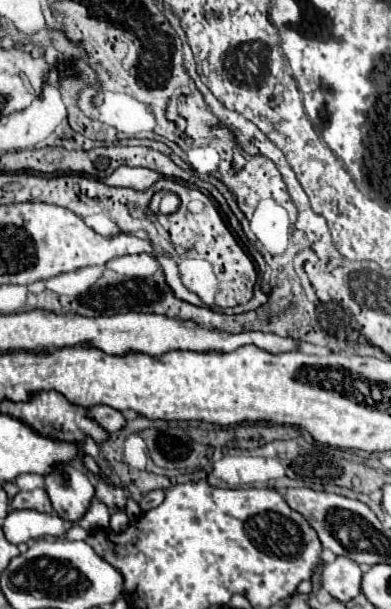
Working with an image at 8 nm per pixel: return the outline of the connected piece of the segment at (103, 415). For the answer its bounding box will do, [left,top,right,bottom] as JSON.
[87,405,125,431]

